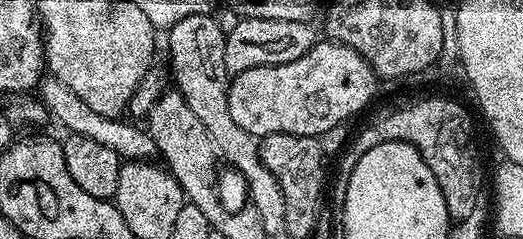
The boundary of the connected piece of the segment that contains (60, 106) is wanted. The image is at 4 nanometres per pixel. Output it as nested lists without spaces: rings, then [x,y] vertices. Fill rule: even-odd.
[[[47,75],[39,82],[37,86],[37,96],[43,102],[47,109],[50,120],[60,121],[68,130],[68,134],[76,137],[84,137],[85,139],[93,139],[96,143],[102,143],[105,147],[117,151],[117,155],[123,161],[149,161],[156,156],[157,150],[155,141],[146,128],[139,129],[130,120],[116,119],[106,117],[97,111],[93,111],[93,107],[89,107],[89,103],[85,103],[85,99],[81,99],[79,95],[73,95],[73,91],[69,91],[69,87],[65,87],[65,83],[61,83],[55,77]]]

